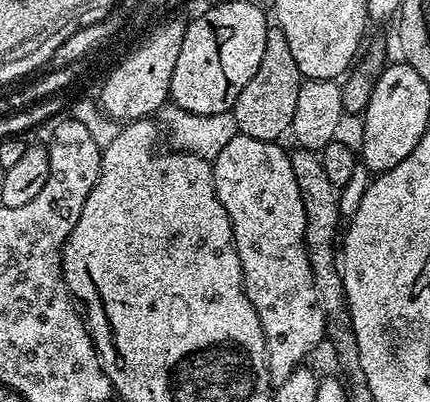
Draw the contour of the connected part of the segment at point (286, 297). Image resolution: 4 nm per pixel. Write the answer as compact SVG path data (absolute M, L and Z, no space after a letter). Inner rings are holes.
M239 134L235 138L231 138L231 142L227 142L227 146L223 146L223 150L219 150L219 154L211 162L213 165L213 181L215 182L217 197L219 198L219 202L223 202L223 210L227 210L229 221L233 227L233 244L237 247L237 253L239 254L241 273L243 274L243 282L245 283L245 293L251 302L251 306L255 308L255 314L259 316L259 322L263 326L265 349L269 351L269 378L277 386L282 384L298 368L308 352L316 350L317 343L320 340L322 343L326 339L323 310L315 298L315 286L311 278L311 266L307 262L307 254L305 253L305 211L303 210L303 198L301 197L299 186L295 182L295 174L291 170L289 152L286 149L281 149L281 146L280 143L271 140L247 138Z

